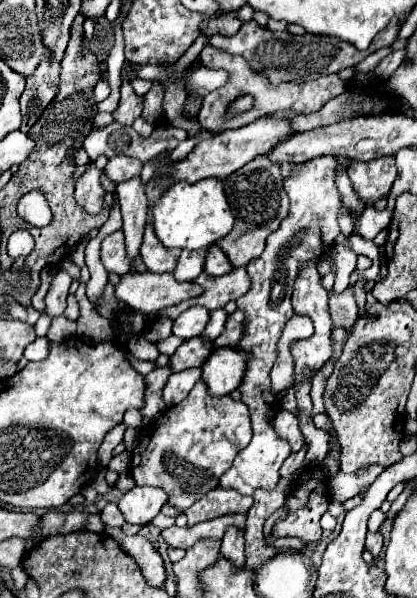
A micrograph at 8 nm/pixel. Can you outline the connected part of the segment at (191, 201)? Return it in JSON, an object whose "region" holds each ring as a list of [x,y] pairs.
{"region":[[[205,178],[195,184],[175,182],[163,192],[151,210],[151,226],[165,248],[199,250],[215,244],[219,238],[227,236],[233,228],[233,214],[225,198],[223,182],[219,178]]]}

